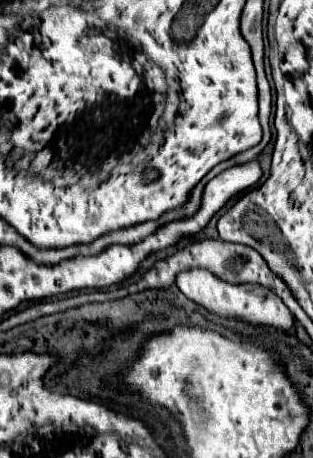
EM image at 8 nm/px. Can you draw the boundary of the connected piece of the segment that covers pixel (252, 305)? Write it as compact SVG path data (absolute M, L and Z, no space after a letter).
M189 269L189 271L181 271L177 275L177 287L195 303L207 307L211 313L219 313L219 315L229 315L229 317L239 317L243 321L251 321L257 325L273 325L279 327L283 331L291 331L293 329L293 315L291 311L285 307L285 303L267 287L261 287L257 283L225 283L221 279L217 279L213 273L205 271L205 269Z

